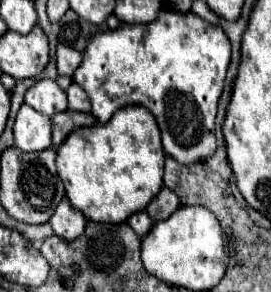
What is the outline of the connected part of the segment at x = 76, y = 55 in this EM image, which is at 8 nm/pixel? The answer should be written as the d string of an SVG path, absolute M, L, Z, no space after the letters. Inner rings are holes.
M63 44L57 46L59 76L73 76L73 72L79 68L79 64L81 64L81 52L77 52L75 48L63 46Z

